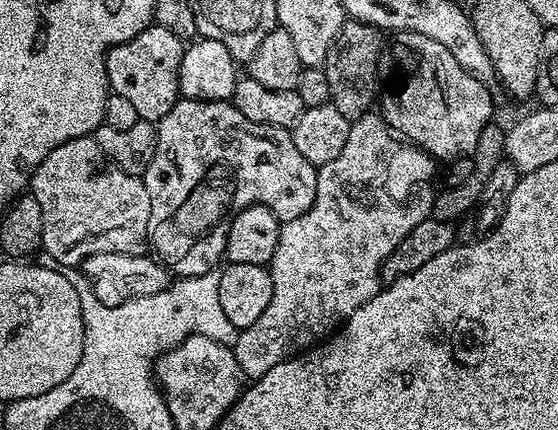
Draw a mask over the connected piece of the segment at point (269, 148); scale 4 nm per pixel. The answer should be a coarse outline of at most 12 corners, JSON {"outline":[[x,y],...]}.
{"outline":[[228,101],[155,122],[148,240],[177,278],[221,264],[230,223],[314,203],[288,129]]}

